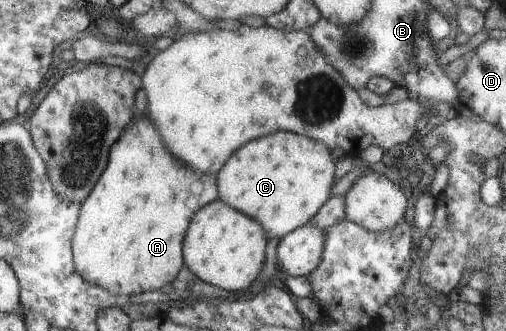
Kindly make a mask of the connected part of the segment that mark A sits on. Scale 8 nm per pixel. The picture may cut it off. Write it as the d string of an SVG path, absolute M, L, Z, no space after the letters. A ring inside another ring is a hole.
M144 115L144 117L136 119L132 125L125 127L124 131L118 136L118 139L110 146L107 164L102 170L101 176L96 180L90 193L86 196L86 199L83 199L81 206L78 209L79 214L75 225L75 232L71 237L71 252L73 253L75 270L78 272L78 275L81 275L81 278L88 281L88 283L105 287L110 293L113 293L116 296L152 291L153 289L158 289L159 287L166 285L166 283L170 283L184 265L181 245L191 218L198 209L208 202L216 200L217 197L216 174L205 174L191 170L190 167L185 166L182 162L173 158L170 155L170 152L165 148L157 127L152 125L149 117Z

